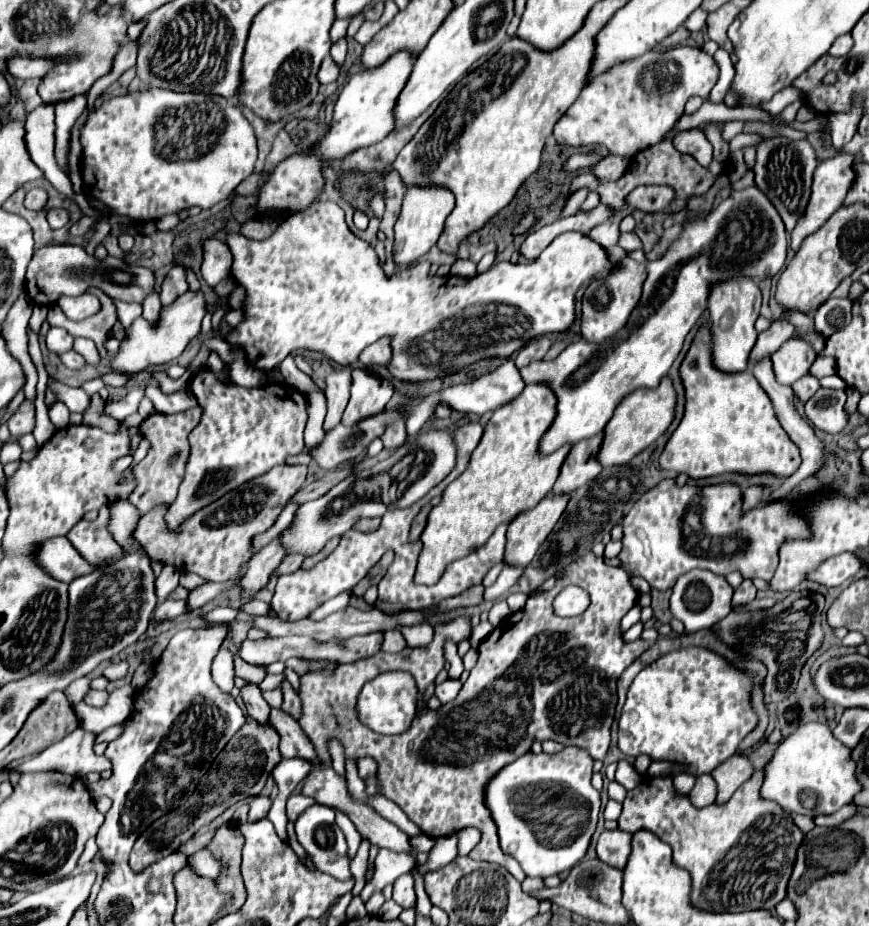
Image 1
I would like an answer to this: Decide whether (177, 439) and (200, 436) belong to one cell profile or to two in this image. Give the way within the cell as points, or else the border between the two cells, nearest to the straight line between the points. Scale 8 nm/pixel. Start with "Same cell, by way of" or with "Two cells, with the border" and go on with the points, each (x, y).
Two cells, with the border (171, 505), (177, 498), (191, 454), (190, 432), (200, 423), (202, 417), (202, 409), (198, 405)

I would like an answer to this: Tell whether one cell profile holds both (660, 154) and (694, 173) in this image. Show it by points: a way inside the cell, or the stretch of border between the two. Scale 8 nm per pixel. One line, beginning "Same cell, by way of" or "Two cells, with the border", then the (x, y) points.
Same cell, by way of (676, 169)

